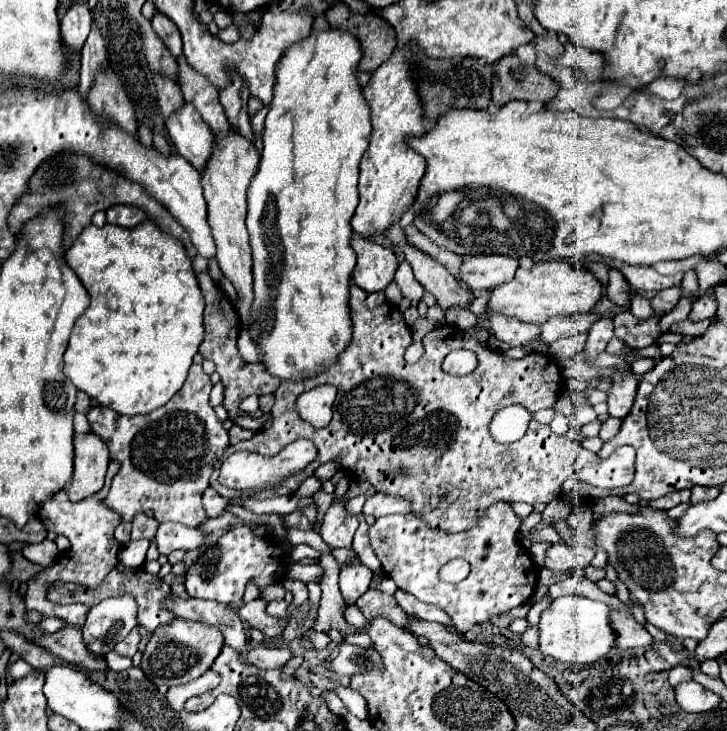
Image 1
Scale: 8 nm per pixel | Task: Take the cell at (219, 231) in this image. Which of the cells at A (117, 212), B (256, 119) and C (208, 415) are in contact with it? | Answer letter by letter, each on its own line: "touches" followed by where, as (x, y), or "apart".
A: apart
B: touches (255, 147)
C: apart

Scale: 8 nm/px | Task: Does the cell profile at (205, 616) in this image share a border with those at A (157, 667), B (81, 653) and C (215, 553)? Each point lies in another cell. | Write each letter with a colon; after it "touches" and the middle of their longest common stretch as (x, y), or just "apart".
A: touches (206, 624)
B: apart
C: touches (213, 600)

